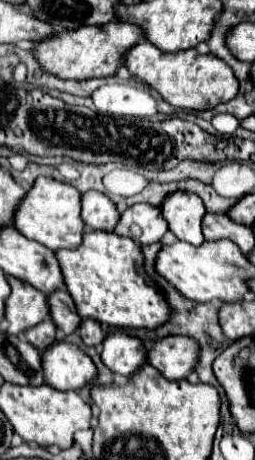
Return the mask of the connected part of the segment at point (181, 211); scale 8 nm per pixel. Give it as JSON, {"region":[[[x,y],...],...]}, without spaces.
{"region":[[[174,192],[164,200],[160,210],[168,222],[168,228],[178,236],[178,240],[190,242],[192,246],[206,242],[202,236],[202,218],[206,208],[200,196],[190,192]]]}

